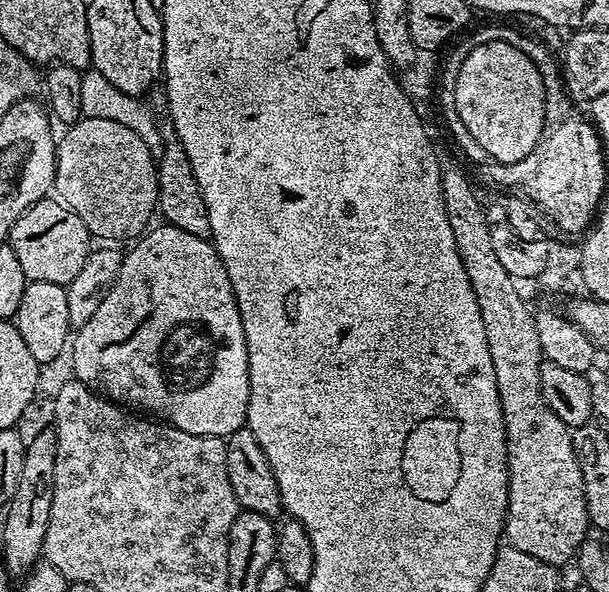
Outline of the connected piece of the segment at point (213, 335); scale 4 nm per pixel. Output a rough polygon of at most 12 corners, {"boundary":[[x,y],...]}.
{"boundary":[[211,239],[127,249],[75,379],[178,430],[248,419],[248,347]]}

